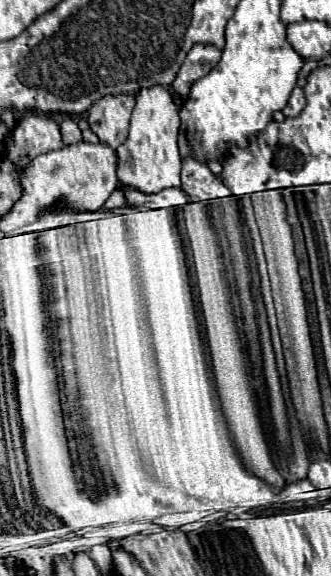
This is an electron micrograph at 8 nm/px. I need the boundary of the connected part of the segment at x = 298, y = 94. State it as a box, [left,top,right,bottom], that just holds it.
[283,87,306,117]

